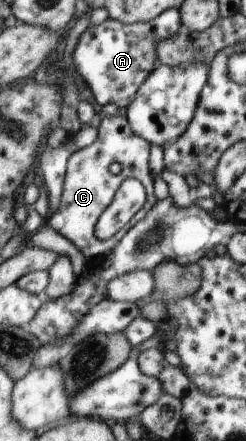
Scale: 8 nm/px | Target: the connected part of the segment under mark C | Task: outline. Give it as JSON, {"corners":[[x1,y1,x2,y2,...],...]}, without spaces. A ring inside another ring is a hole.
{"corners":[[122,112,117,115,105,117,99,123,98,135,95,141,89,146,82,143,66,162,66,171,62,184,61,199,55,213,48,214,45,218,45,225,65,237,67,241,83,255,86,260,95,259,109,254,111,249,125,236,125,233,137,225,140,220,151,210,156,203,156,197,151,191,151,177,149,165,147,165,147,153,150,145,148,141,133,133,128,121],[117,162,121,166,119,175,111,175,108,167,111,163],[128,178,137,179,143,185,145,191,145,203,120,231,111,235,108,239,99,240,94,235,94,226,97,224,99,215,103,209,112,201,115,191,121,183]]}

